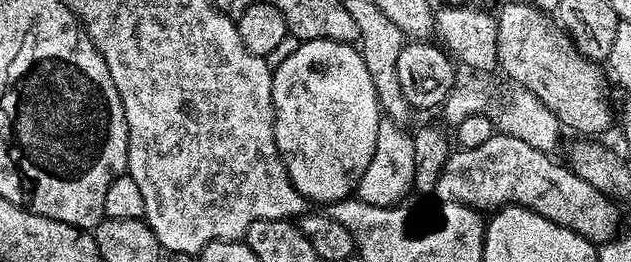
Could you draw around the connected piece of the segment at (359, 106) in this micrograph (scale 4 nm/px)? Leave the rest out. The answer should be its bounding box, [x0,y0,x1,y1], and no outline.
[272,40,384,206]

